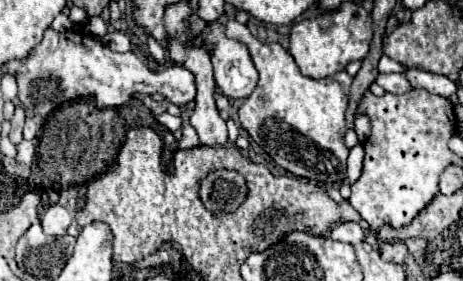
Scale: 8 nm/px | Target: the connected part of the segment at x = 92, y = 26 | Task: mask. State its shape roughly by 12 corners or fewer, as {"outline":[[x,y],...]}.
{"outline":[[94,16],[84,24],[84,32],[102,40],[106,30],[104,20]]}

